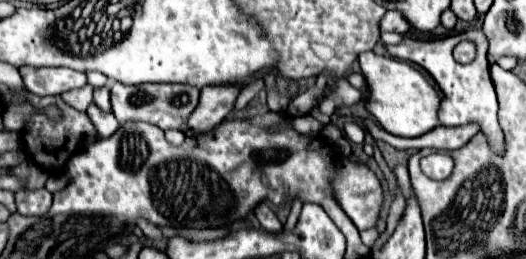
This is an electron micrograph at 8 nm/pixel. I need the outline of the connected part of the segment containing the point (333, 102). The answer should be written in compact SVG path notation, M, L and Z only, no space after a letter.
M344 78L336 84L336 90L332 90L322 102L320 102L320 112L322 114L328 114L332 116L332 112L338 108L338 106L352 106L356 104L358 100L362 100L362 92L358 92L356 88L350 86L350 82Z

